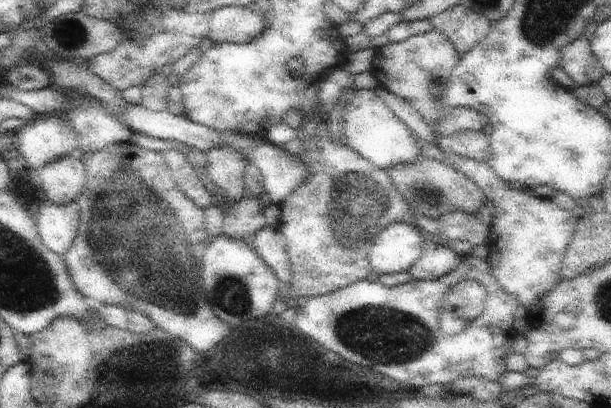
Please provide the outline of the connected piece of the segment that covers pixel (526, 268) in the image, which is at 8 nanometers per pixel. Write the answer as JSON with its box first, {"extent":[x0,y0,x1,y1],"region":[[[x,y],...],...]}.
{"extent":[440,150,579,314],"region":[[[452,150],[440,151],[450,166],[476,182],[495,207],[492,231],[486,245],[489,249],[487,260],[498,283],[508,293],[516,295],[531,314],[535,313],[541,307],[541,298],[561,282],[563,259],[579,218],[552,203],[551,198],[536,197],[531,190],[513,188],[487,161],[472,159]]]}

